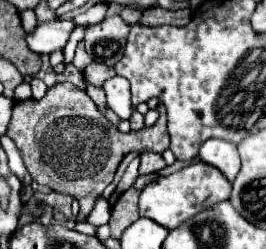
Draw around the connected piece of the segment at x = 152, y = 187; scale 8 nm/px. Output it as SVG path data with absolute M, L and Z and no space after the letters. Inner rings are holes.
M198 161L190 167L184 167L178 173L158 177L152 183L148 183L142 189L140 201L138 201L140 217L148 217L166 229L174 229L182 225L186 219L200 213L204 207L210 207L210 203L214 205L214 203L226 201L230 197L230 191L232 191L232 185L228 183L228 179L224 179L224 175L216 167Z

